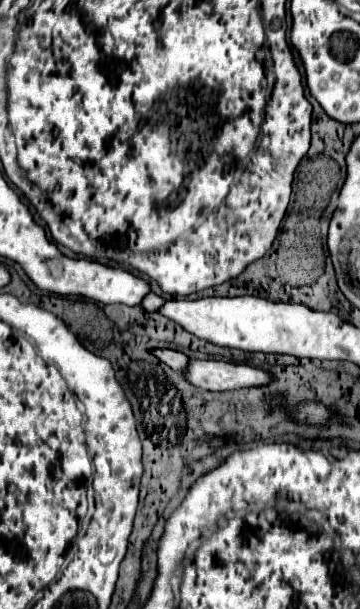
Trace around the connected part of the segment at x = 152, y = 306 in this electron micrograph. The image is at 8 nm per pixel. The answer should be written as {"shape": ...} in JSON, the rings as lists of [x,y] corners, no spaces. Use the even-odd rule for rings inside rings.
{"shape":[[[149,292],[149,294],[143,298],[143,302],[141,302],[141,308],[145,308],[147,312],[155,312],[155,310],[159,310],[159,306],[161,306],[163,302],[165,302],[165,300],[163,300],[161,296],[157,296],[157,294]]]}

